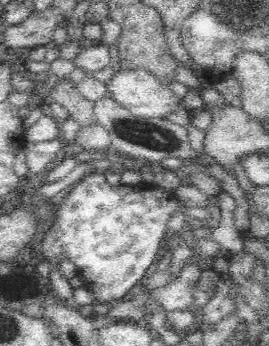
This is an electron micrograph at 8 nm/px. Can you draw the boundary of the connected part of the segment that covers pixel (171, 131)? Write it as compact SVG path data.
M109 96L99 100L95 104L95 118L101 128L105 128L111 136L111 152L117 156L129 156L129 158L145 158L151 162L163 162L167 158L197 158L205 152L195 152L189 144L189 132L171 122L169 118L137 118L131 112L125 112L115 100Z

